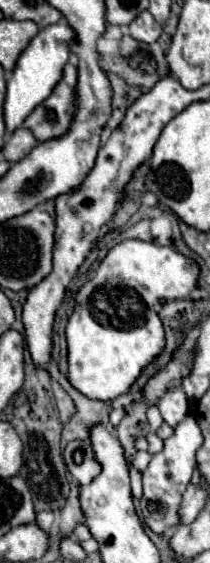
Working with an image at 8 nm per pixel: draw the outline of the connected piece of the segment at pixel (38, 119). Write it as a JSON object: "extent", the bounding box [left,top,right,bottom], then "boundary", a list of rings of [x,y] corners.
{"extent":[23,63,77,141],"boundary":[[[67,63],[61,81],[55,85],[53,93],[25,119],[23,127],[29,127],[37,141],[47,141],[65,135],[75,113],[75,83],[77,67]]]}

